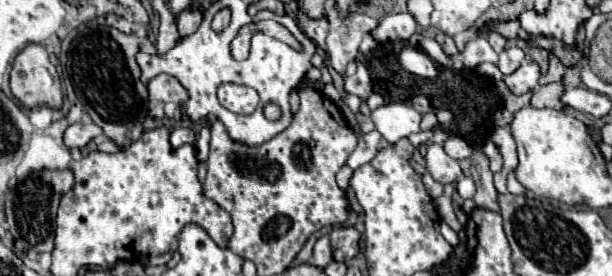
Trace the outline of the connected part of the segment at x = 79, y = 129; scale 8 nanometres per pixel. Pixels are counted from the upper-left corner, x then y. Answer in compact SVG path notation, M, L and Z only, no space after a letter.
M75 123L75 125L71 125L71 127L67 127L67 131L65 131L65 145L69 147L69 149L73 149L73 147L85 147L85 145L89 145L89 141L91 139L95 139L95 137L99 137L103 131L95 125L95 123L89 123L89 125L83 125L83 123Z

